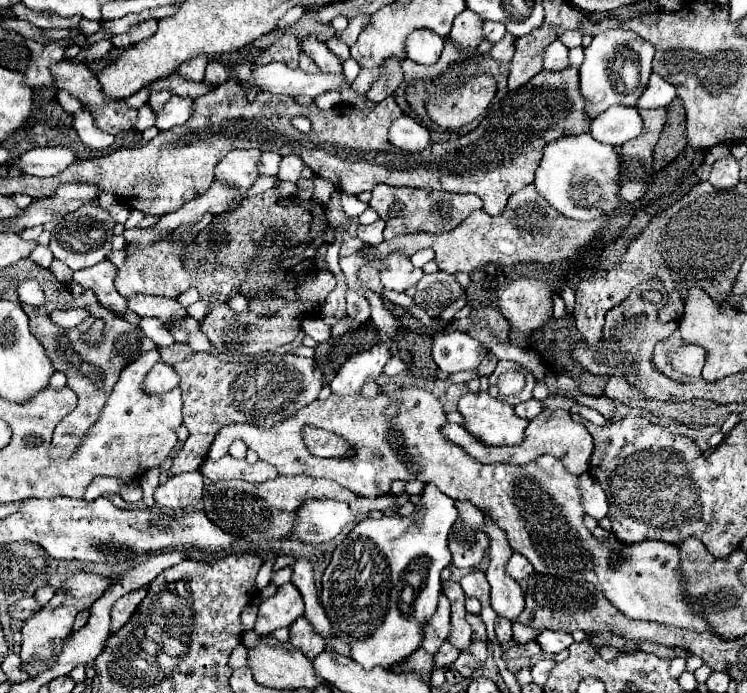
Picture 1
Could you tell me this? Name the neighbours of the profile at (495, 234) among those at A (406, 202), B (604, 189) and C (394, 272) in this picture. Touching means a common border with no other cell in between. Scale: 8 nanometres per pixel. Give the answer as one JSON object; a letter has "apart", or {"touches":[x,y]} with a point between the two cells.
{"A":{"touches":[432,232]},"B":{"touches":[560,212]},"C":{"touches":[390,252]}}

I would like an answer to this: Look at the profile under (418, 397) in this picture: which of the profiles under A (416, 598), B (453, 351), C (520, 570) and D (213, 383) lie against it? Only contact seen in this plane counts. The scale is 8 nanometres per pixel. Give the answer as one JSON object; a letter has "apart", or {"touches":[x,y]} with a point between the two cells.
{"A":{"touches":[441,490]},"B":"apart","C":{"touches":[526,559]},"D":{"touches":[256,425]}}

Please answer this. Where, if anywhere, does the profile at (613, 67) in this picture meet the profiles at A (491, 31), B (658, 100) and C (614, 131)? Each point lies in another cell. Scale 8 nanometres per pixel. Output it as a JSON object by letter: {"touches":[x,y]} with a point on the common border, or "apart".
{"A":"apart","B":{"touches":[643,89]},"C":{"touches":[612,106]}}

